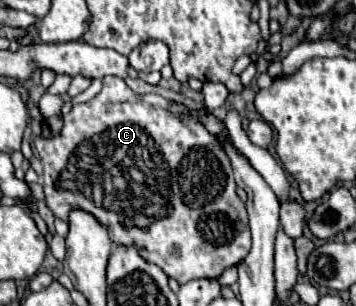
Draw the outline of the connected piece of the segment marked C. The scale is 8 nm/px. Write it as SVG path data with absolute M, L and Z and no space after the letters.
M108 76L108 78L104 78L104 86L102 86L100 94L96 94L86 104L72 106L72 110L68 114L64 114L64 128L62 128L60 136L50 138L50 140L36 138L34 146L36 146L36 150L42 158L42 166L44 166L46 204L54 212L54 216L60 216L62 220L66 220L70 208L82 208L82 210L94 214L100 220L100 224L104 224L108 228L110 240L114 240L116 244L134 244L148 262L160 266L166 272L166 276L176 278L178 284L186 284L192 278L218 278L226 268L240 264L248 256L248 252L250 252L248 212L246 212L246 204L236 194L234 168L232 168L228 154L224 152L220 142L214 140L214 136L210 136L210 132L206 132L206 128L202 128L202 124L198 124L198 120L190 120L190 116L186 116L186 112L182 112L182 108L178 108L176 104L170 104L166 98L158 94L136 96L124 84L122 78Z

